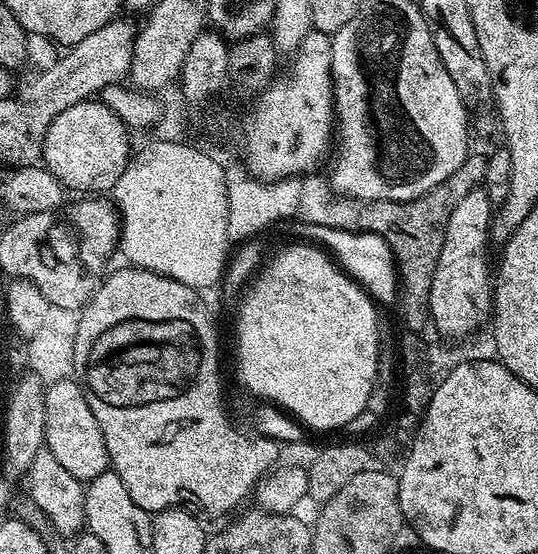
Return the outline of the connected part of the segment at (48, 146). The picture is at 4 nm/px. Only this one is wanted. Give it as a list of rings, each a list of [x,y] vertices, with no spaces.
[[[98,101],[78,103],[65,109],[65,113],[58,115],[53,125],[49,125],[49,133],[43,142],[42,162],[62,181],[64,188],[79,191],[75,193],[111,193],[133,154],[131,139],[127,135],[130,135],[128,127],[113,109]]]

